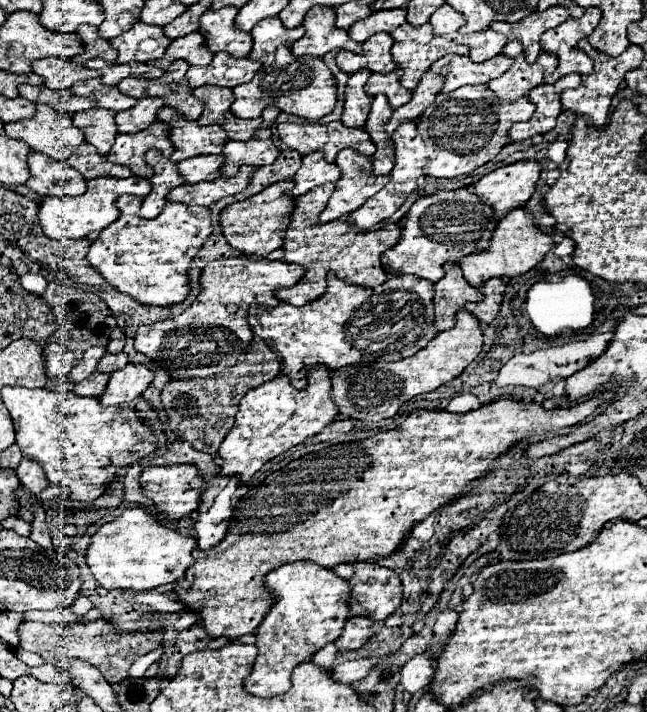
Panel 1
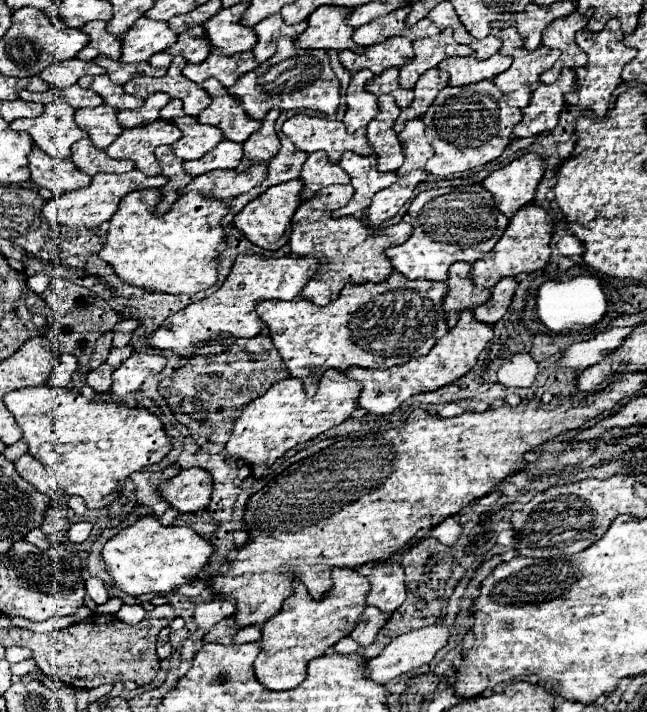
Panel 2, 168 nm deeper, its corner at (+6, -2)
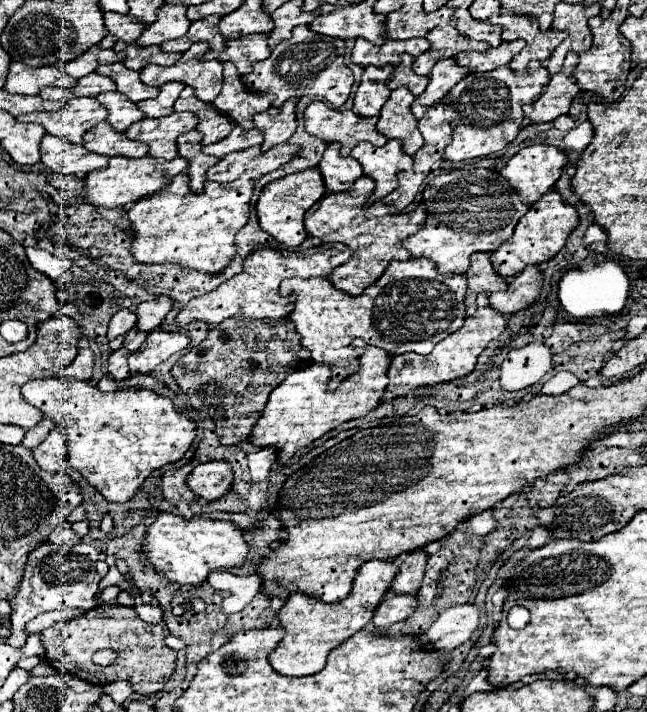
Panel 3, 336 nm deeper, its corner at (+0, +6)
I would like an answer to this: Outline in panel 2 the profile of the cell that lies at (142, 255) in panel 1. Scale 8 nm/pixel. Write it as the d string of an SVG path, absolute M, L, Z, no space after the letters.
M148 188L148 190L138 190L138 192L128 192L128 196L124 196L120 200L120 208L118 212L112 216L106 238L102 240L102 250L98 252L98 256L112 266L114 274L130 284L130 286L138 286L144 288L148 292L164 292L164 294L198 294L204 292L206 288L216 284L216 258L218 258L218 244L224 242L224 230L220 226L222 216L228 212L228 204L216 200L216 198L204 198L202 194L196 192L188 192L184 196L180 196L174 206L162 214L162 216L154 216L154 206L156 206L158 194L156 188Z

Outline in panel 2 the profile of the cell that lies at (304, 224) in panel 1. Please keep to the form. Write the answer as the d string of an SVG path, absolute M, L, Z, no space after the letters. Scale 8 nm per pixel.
M328 186L322 188L314 198L302 202L292 218L292 234L290 234L290 250L294 256L314 256L320 262L318 272L312 280L302 288L300 296L312 304L328 304L340 292L346 282L362 284L362 282L384 282L392 264L384 256L384 250L396 244L402 244L410 238L412 226L406 222L396 224L396 228L370 228L360 220L352 218L332 218L330 212L348 204L354 188L346 186Z

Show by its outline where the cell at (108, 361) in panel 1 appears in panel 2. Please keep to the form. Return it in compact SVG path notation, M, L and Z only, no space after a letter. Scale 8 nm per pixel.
M124 346L124 348L112 348L106 362L108 362L112 368L118 368L130 354L132 354L132 348L130 348L130 346Z

